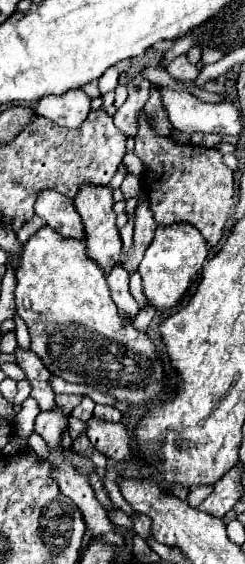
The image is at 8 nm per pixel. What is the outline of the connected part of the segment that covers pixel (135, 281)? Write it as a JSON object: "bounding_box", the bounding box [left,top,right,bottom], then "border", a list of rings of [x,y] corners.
{"bounding_box":[130,270,146,304],"border":[[[138,270],[130,274],[130,292],[132,292],[132,296],[138,300],[138,304],[146,302],[144,294],[142,294],[142,279],[141,275],[138,274]]]}

